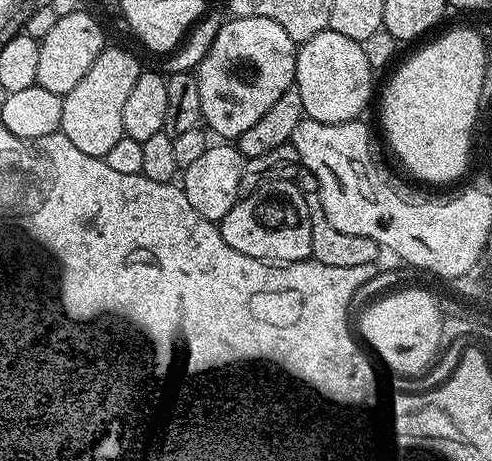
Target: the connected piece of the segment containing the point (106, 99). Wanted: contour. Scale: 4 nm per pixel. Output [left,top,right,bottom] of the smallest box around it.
[60,47,141,158]

